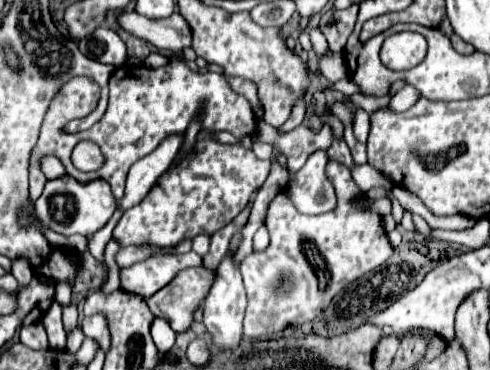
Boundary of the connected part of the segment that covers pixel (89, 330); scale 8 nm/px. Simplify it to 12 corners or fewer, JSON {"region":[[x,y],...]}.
{"region":[[104,313],[84,317],[86,337],[96,339],[102,351],[110,349],[110,329]]}

